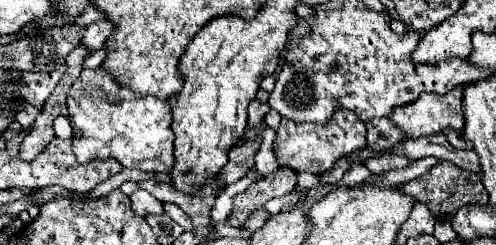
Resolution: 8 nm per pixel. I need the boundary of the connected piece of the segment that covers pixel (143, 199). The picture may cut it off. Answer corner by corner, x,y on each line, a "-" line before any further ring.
137,189
133,195
131,195
131,207
137,215
145,217
145,215
161,215
163,213
163,205
161,201
157,201
151,193
147,191
141,191

